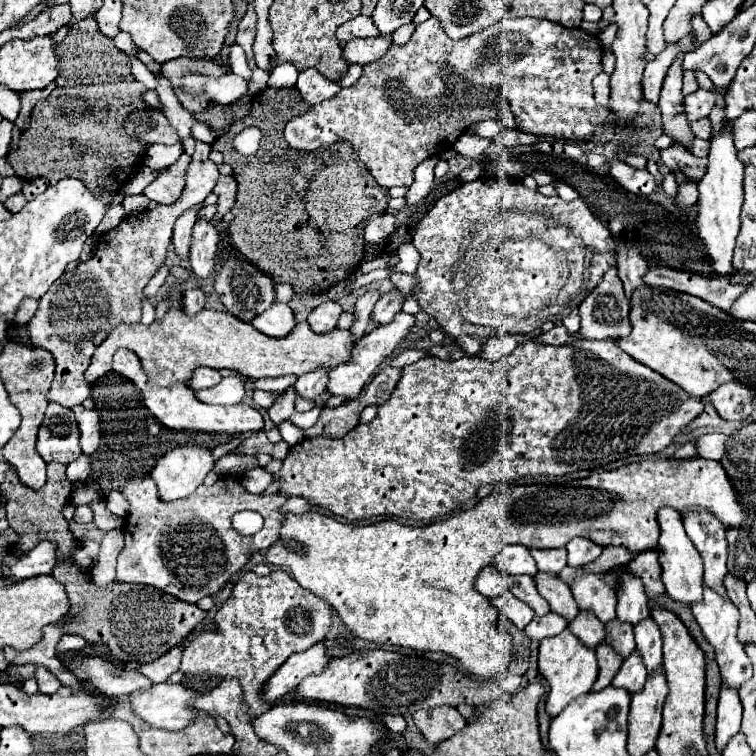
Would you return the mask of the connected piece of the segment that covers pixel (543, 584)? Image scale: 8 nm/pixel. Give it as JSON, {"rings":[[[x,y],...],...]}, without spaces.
{"rings":[[[538,571],[534,575],[534,583],[536,583],[536,589],[542,593],[542,597],[550,603],[550,609],[554,613],[562,613],[566,621],[572,621],[576,617],[578,605],[572,597],[570,587],[560,579],[560,575]]]}

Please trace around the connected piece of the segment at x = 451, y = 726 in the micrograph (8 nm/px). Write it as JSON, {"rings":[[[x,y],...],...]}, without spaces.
{"rings":[[[436,707],[416,711],[414,723],[428,743],[440,745],[444,739],[458,733],[466,725],[466,719],[452,707]]]}

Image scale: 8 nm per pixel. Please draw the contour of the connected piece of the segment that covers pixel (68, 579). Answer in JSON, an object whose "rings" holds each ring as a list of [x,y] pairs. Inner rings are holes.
{"rings":[[[60,561],[52,575],[58,577],[68,591],[72,603],[68,615],[78,615],[78,621],[64,623],[66,633],[82,635],[88,643],[106,643],[112,657],[124,663],[144,665],[156,661],[176,647],[206,617],[206,611],[200,607],[148,585],[110,583],[106,587],[96,587],[90,579],[90,569],[80,569],[66,561]]]}

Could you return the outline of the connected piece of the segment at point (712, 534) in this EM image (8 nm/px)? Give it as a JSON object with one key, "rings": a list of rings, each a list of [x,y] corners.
{"rings":[[[700,505],[682,509],[682,521],[690,541],[694,543],[694,547],[702,557],[704,583],[716,589],[718,593],[722,593],[722,597],[728,597],[724,593],[724,583],[722,583],[724,575],[728,573],[726,569],[728,543],[726,543],[722,521]]]}

